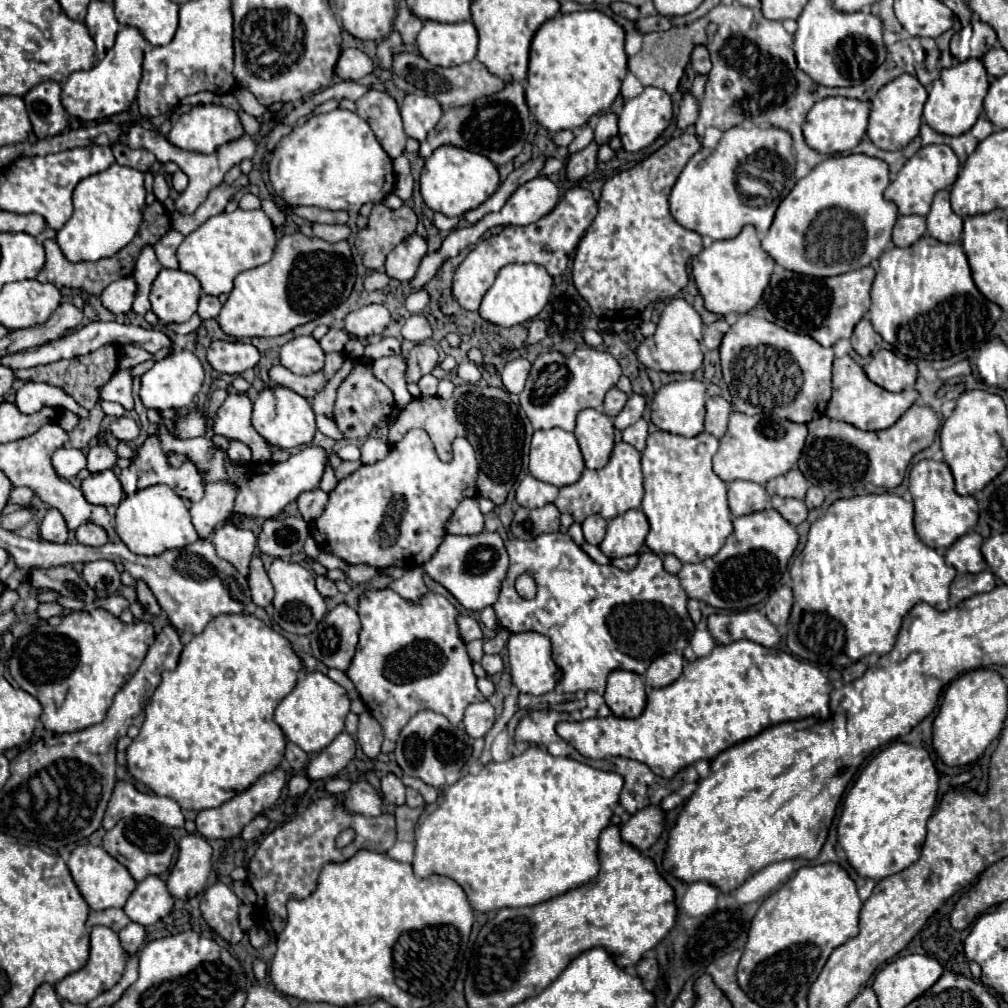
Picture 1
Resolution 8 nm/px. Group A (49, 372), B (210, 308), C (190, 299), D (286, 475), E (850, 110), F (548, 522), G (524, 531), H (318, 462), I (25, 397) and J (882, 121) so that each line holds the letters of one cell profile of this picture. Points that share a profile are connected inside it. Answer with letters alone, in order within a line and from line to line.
A
B
C
D H
E
F G
I
J

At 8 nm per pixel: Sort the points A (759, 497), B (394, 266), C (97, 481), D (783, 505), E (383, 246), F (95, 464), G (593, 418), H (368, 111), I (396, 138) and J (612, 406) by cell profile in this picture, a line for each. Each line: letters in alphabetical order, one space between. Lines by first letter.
A
B
C
D
E
F
G
H I
J

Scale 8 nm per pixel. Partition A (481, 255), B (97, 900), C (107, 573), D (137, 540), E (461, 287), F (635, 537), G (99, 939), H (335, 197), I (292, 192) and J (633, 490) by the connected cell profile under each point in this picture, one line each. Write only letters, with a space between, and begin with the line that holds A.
A E
B
C
D
F
G
H I
J

